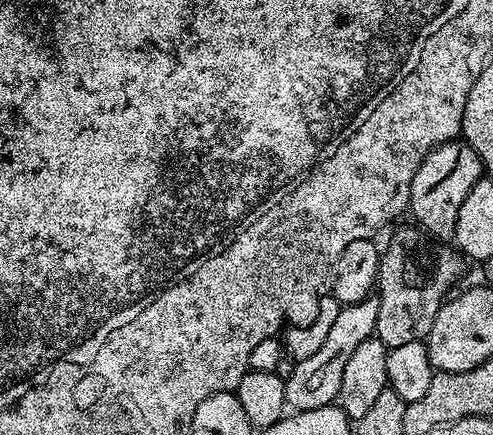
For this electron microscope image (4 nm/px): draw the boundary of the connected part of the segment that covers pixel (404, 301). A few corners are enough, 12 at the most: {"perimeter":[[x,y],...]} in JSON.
{"perimeter":[[420,227],[381,252],[375,336],[424,341],[461,276],[460,251]]}

